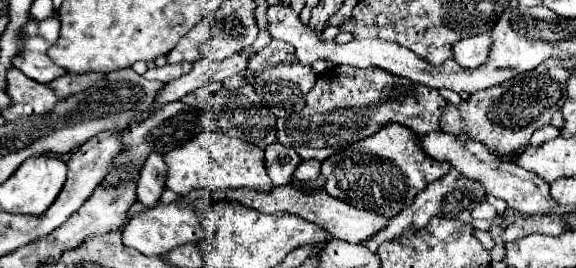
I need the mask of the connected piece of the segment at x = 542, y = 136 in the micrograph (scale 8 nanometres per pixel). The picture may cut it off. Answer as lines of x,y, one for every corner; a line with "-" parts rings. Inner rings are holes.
550,124
550,126
542,126
540,130
536,130
536,132
532,134
530,146
540,146
540,144
544,144
544,142
554,140
556,136
560,136
560,130
558,130
558,128
554,128
552,124

